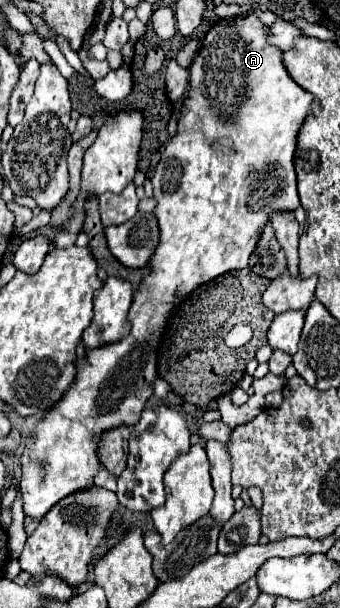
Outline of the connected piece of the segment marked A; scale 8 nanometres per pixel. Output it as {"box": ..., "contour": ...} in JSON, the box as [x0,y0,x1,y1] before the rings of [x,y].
{"box":[22,16,312,518],"contour":[[[254,16],[220,20],[204,38],[194,64],[190,66],[190,88],[178,120],[178,134],[166,144],[162,158],[152,176],[160,238],[150,258],[150,274],[134,292],[128,312],[130,334],[118,344],[106,348],[88,348],[84,360],[76,360],[74,384],[64,392],[62,400],[46,412],[46,416],[30,432],[22,452],[24,514],[42,518],[58,500],[92,486],[100,470],[98,442],[100,436],[118,426],[134,426],[158,378],[158,348],[168,328],[174,308],[194,292],[194,288],[248,266],[248,258],[258,244],[264,224],[276,210],[296,210],[300,206],[294,172],[294,150],[298,130],[310,112],[312,96],[288,76],[282,64],[282,52],[266,42],[266,26]]]}

